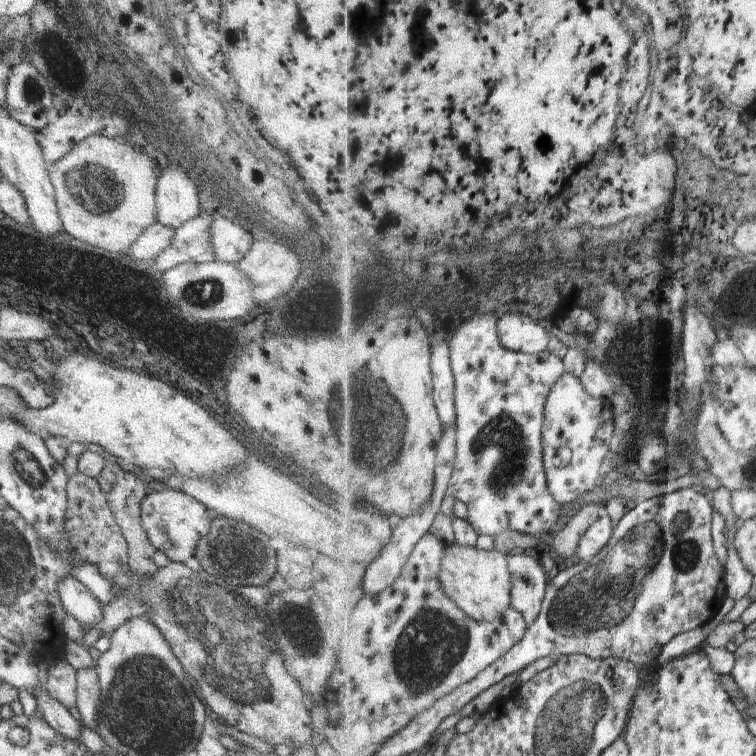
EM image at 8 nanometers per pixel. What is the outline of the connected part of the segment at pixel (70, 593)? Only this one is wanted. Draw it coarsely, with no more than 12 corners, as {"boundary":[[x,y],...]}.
{"boundary":[[81,582],[57,583],[61,603],[80,624],[103,619],[103,604]]}

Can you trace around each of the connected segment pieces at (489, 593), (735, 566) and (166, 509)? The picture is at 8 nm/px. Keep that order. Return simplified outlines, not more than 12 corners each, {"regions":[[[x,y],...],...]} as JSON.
{"regions":[[[448,543],[440,578],[477,621],[512,604],[507,554]],[[729,542],[728,596],[742,600],[754,584],[734,542]],[[166,488],[140,514],[151,546],[177,563],[194,556],[214,521]]]}

